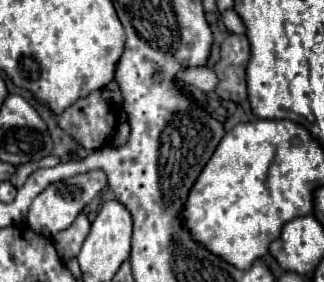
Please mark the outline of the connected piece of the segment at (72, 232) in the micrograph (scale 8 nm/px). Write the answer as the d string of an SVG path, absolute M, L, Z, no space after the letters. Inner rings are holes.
M81 212L67 230L61 230L59 234L53 236L55 248L57 248L57 252L59 252L59 256L61 256L63 262L67 262L69 258L73 258L73 256L79 254L85 238L89 234L89 226L91 224L89 224L87 216Z

